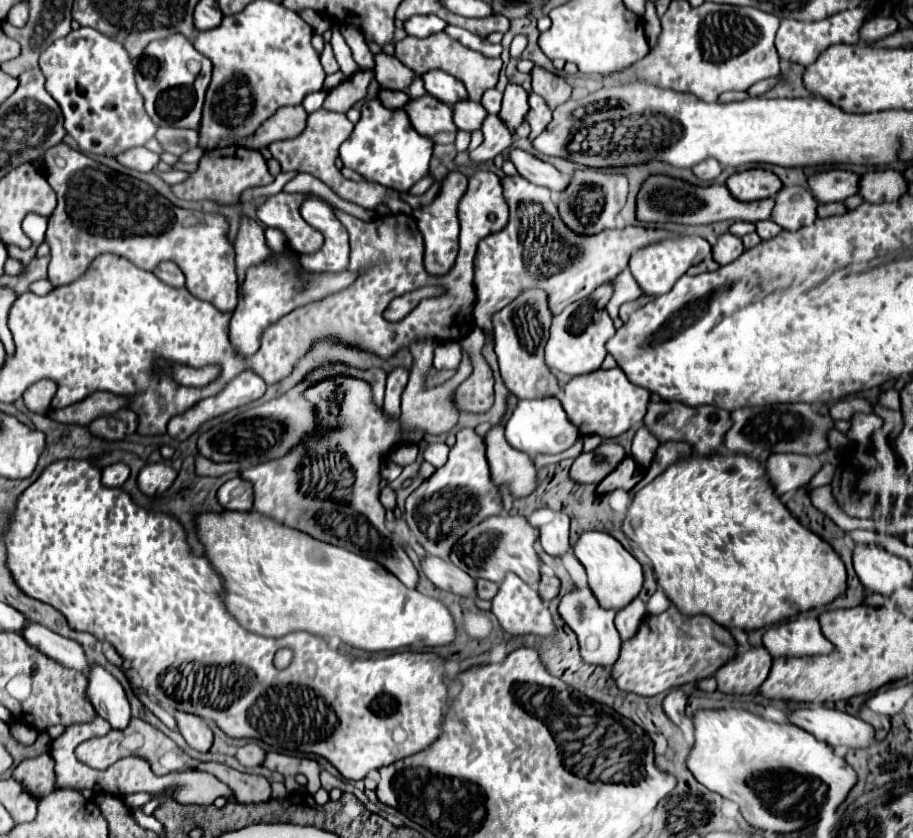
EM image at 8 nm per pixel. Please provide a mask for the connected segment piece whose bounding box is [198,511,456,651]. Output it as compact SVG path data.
M256 511L206 513L198 519L198 535L206 545L204 555L226 581L226 607L238 623L252 633L282 637L292 631L308 631L318 637L340 637L346 645L364 651L396 651L412 643L440 647L456 639L454 617L442 601L408 589L374 559L312 539L310 535L284 527Z

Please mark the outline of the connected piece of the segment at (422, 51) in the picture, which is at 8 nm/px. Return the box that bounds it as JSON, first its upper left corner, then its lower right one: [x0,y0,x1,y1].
[398,31,502,101]

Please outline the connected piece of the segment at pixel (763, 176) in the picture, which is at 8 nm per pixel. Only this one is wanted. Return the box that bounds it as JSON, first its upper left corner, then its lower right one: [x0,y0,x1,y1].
[726,169,782,201]

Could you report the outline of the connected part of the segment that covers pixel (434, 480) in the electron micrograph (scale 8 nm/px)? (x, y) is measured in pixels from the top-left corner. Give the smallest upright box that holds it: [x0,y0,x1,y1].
[406,427,502,559]

